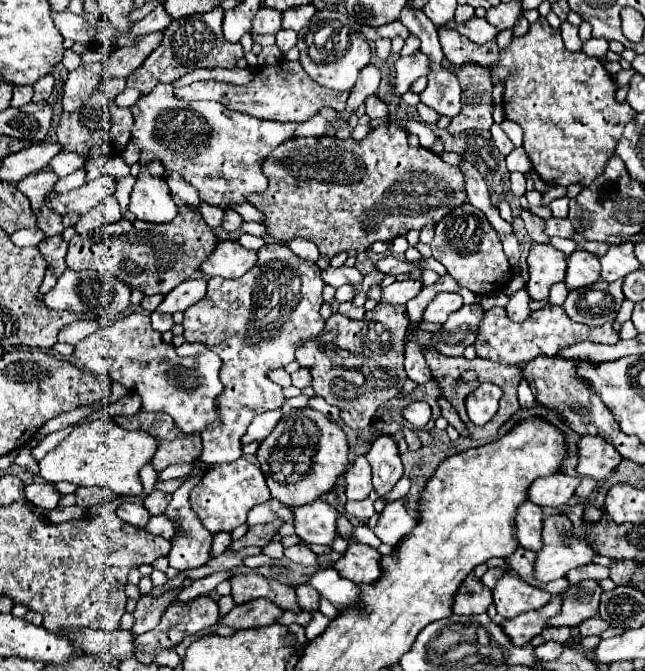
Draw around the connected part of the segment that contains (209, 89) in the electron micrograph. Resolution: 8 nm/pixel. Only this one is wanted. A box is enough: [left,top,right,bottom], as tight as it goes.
[174,60,348,122]

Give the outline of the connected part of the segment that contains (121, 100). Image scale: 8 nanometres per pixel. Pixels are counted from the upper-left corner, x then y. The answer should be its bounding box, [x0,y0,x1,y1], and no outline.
[116,88,140,108]

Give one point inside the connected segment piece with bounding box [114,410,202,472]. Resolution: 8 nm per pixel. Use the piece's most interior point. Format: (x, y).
(174, 447)

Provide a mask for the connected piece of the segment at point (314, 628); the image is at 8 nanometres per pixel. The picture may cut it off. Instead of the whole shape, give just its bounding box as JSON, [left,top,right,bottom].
[306,612,328,642]

